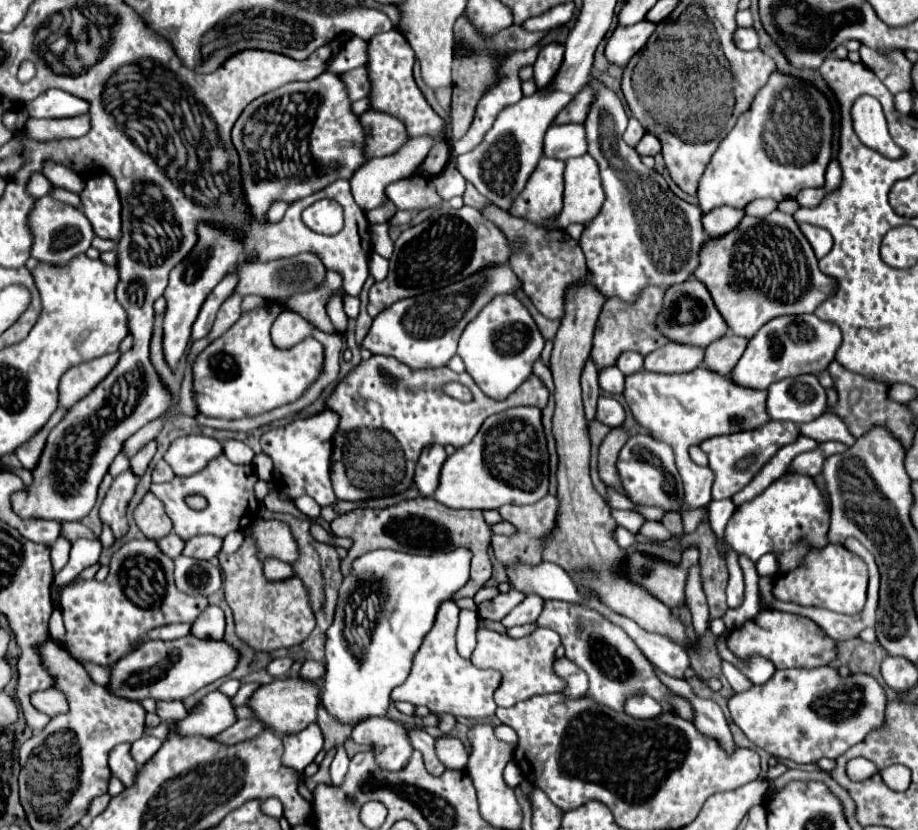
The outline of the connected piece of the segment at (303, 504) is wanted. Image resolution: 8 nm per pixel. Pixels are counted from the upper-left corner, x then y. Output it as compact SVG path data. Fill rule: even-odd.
M299 497L299 499L295 499L295 505L297 505L297 509L303 511L305 515L309 515L309 517L313 517L313 519L319 517L321 505L319 505L315 499L311 499L311 497Z

